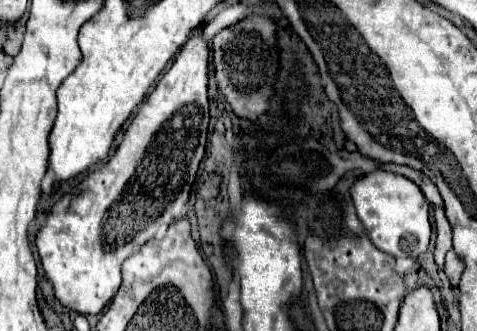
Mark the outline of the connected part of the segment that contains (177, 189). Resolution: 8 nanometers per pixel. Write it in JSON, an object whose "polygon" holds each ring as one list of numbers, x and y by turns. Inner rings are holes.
{"polygon":[[200,32,190,36,172,66,164,72,160,82,148,94,148,98,138,106,134,118,114,156,100,166,100,170,90,172,68,190,46,216,44,226,38,230,34,246,40,254,46,278,54,286,56,298,78,314,100,314,104,306,114,298,120,288,120,266,122,262,144,242,152,240,156,232,164,226,168,228,176,220,186,218,186,208,190,200,190,190,196,180,200,160,204,156,206,134,208,134,208,42,200,38],[112,212,112,240,104,232,104,224]]}

